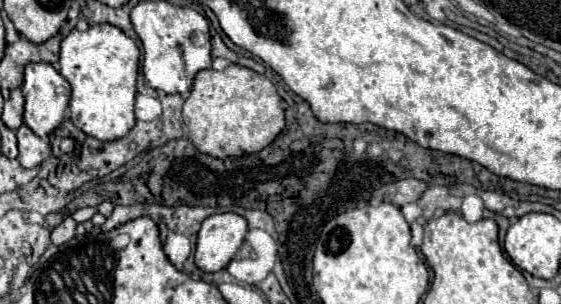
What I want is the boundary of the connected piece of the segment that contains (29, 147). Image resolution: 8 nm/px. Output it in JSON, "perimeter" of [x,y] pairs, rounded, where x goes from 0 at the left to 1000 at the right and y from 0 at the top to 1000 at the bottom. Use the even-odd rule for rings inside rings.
{"perimeter":[[[45,408],[30,428],[30,467],[34,467],[34,513],[30,513],[30,526],[45,553],[66,553],[77,526],[84,526],[91,513],[91,474],[84,461],[70,454]]]}

